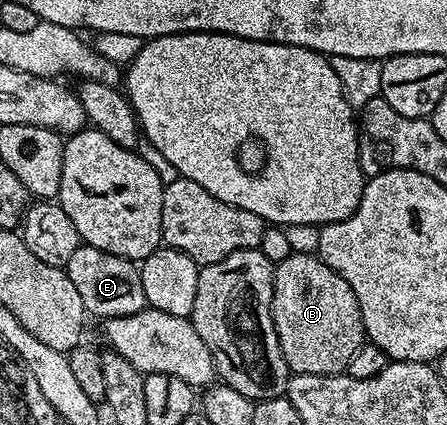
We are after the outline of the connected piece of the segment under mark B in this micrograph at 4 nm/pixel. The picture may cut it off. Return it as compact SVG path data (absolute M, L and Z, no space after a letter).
M291 254L287 261L274 266L273 320L279 349L283 349L283 357L293 375L339 375L348 372L355 349L367 342L359 301L355 301L351 285L347 285L347 281L343 281L343 277L339 277L339 273L335 273L335 269L328 267L316 254Z

